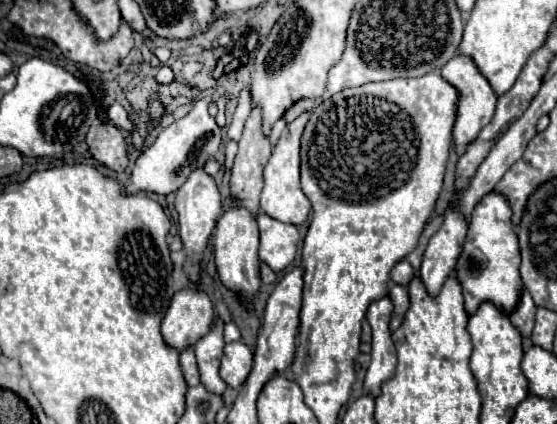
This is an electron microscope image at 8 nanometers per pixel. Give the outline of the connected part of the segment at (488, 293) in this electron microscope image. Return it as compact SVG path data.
M489 192L473 210L467 238L455 266L455 278L461 284L465 298L465 312L471 316L483 302L491 302L503 314L511 314L519 302L519 294L523 292L519 262L521 254L517 234L511 224L511 206L503 194Z

